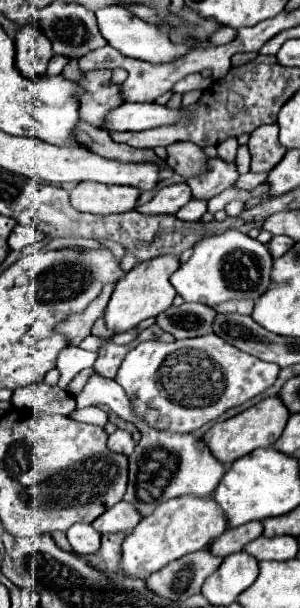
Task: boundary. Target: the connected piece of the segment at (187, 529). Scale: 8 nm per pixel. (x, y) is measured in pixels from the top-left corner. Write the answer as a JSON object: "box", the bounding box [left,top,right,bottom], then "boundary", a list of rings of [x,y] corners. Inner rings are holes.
{"box":[122,494,228,576],"boundary":[[[194,494],[172,498],[160,508],[156,508],[150,516],[142,518],[140,524],[126,536],[122,544],[122,572],[128,572],[128,576],[140,576],[140,574],[152,574],[164,568],[168,562],[182,558],[184,554],[196,552],[206,548],[216,536],[220,536],[228,528],[226,514],[212,498],[200,498]]]}

